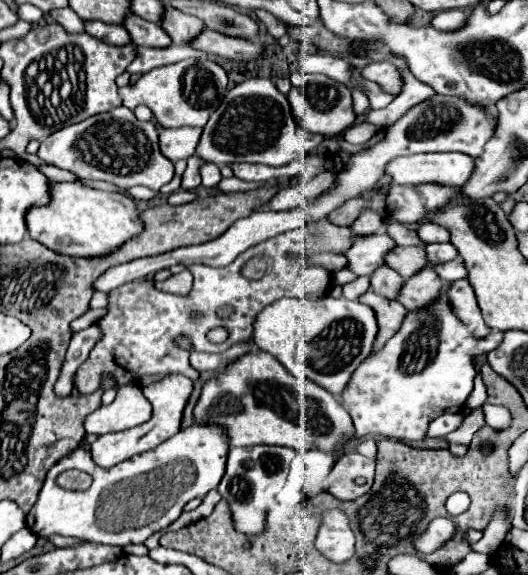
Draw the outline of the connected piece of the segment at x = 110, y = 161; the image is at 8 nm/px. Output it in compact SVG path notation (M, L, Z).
M116 107L108 113L94 115L76 125L68 125L48 135L38 153L40 159L60 169L72 171L82 179L98 179L118 185L120 189L132 185L146 185L158 191L174 177L174 165L160 153L158 131L152 121L144 123L126 107Z

